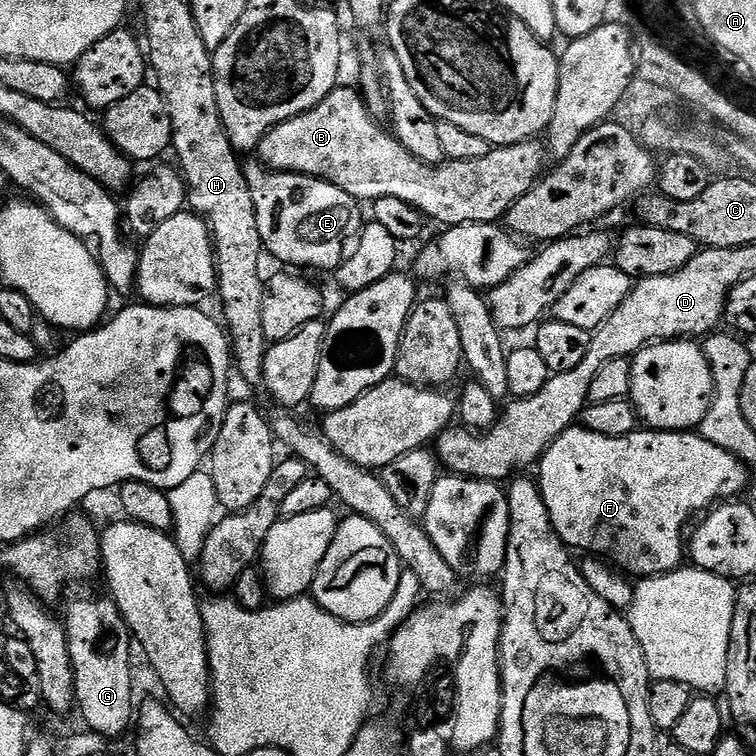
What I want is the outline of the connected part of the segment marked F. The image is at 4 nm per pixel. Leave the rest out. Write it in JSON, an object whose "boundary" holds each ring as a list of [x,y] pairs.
{"boundary":[[[583,426],[567,428],[540,457],[538,461],[539,468],[538,483],[540,485],[540,493],[546,502],[546,510],[550,514],[550,522],[554,526],[554,530],[561,542],[569,549],[577,550],[576,548],[581,548],[582,551],[588,552],[584,554],[591,554],[596,558],[607,557],[617,569],[623,570],[628,574],[633,572],[636,578],[661,576],[667,572],[675,572],[677,568],[681,567],[686,560],[686,533],[693,523],[692,516],[697,515],[696,517],[699,517],[701,514],[707,513],[713,506],[739,497],[741,495],[740,491],[748,484],[748,474],[750,474],[750,468],[743,461],[739,460],[734,454],[722,449],[722,447],[716,446],[714,442],[708,441],[696,430],[682,432],[637,430],[625,436],[610,438],[602,434],[594,434],[589,428]]]}

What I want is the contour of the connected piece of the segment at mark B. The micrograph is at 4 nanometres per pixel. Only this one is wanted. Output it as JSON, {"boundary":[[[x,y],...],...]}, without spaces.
{"boundary":[[[337,86],[306,114],[271,128],[260,139],[259,163],[273,172],[299,172],[329,180],[357,202],[402,198],[425,217],[433,216],[440,226],[503,221],[512,204],[530,191],[545,171],[546,148],[536,140],[496,146],[486,158],[470,162],[424,164],[406,151],[395,135],[384,133],[376,125],[379,123],[369,114],[363,95],[355,87],[344,87]]]}

